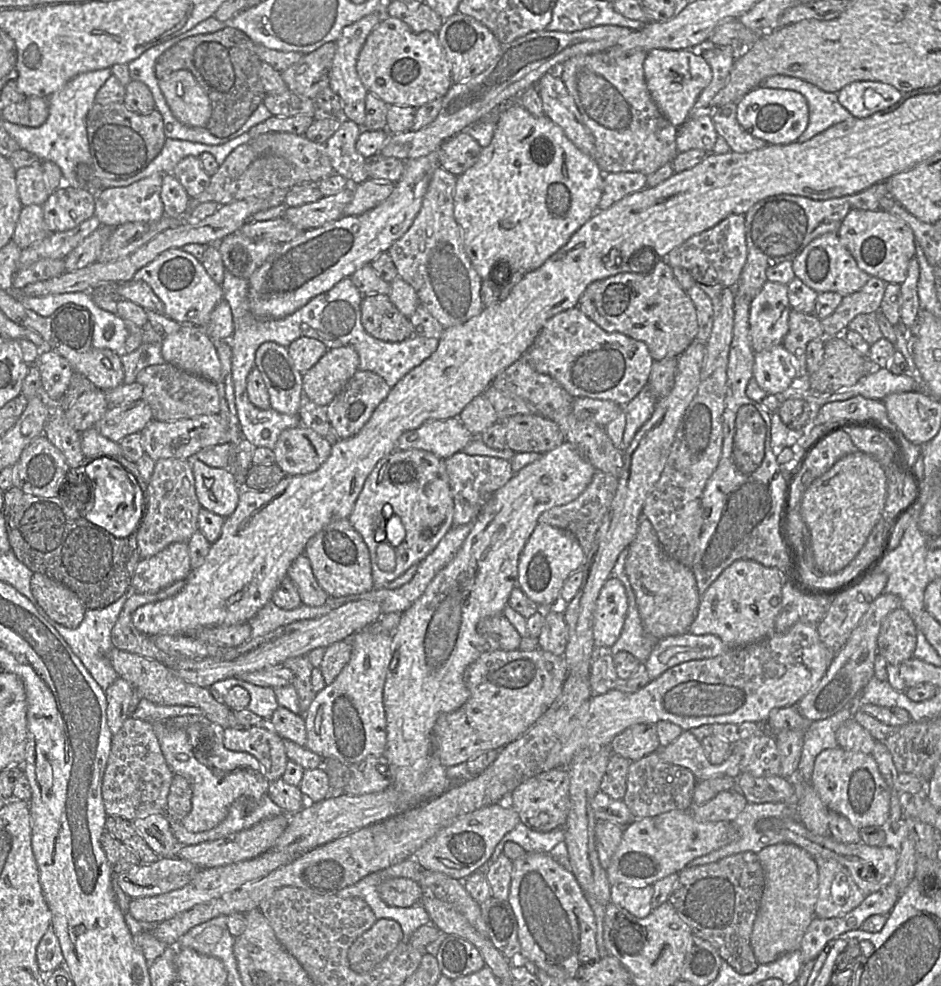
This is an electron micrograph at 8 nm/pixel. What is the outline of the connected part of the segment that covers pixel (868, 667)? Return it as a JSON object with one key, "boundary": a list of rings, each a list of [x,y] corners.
{"boundary":[[[882,593],[872,602],[846,644],[835,654],[826,674],[797,703],[798,710],[805,718],[811,722],[829,718],[848,707],[858,697],[875,675],[874,663],[881,624],[885,617],[896,608],[901,608],[901,600],[895,594]]]}

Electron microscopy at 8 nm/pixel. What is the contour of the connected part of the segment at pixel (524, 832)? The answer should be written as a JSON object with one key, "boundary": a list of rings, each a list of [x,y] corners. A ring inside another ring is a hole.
{"boundary":[[[519,823],[511,832],[507,833],[496,846],[490,859],[478,868],[476,872],[485,873],[491,865],[503,853],[503,846],[512,842],[522,847],[526,852],[549,852],[560,842],[564,842],[564,831],[562,828],[555,828],[552,831],[539,832]]]}

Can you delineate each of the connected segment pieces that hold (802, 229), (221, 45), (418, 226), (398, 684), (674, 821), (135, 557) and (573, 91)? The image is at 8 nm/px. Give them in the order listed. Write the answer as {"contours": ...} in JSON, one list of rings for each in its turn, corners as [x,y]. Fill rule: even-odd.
{"contours":[[[[882,181],[853,194],[827,200],[815,200],[793,194],[780,194],[754,204],[745,214],[747,260],[735,293],[753,299],[768,281],[767,268],[783,261],[793,261],[815,238],[826,233],[837,233],[852,210],[881,210],[880,200],[890,196],[886,182]]],[[[227,24],[222,30],[186,38],[160,55],[155,64],[158,80],[175,71],[188,70],[210,99],[212,113],[205,128],[220,138],[239,130],[267,95],[260,79],[262,60],[252,39]]],[[[439,166],[435,169],[422,206],[408,231],[389,248],[398,277],[411,285],[423,306],[444,329],[461,325],[481,313],[484,306],[481,300],[482,279],[476,272],[465,252],[460,227],[454,217],[454,192],[457,176]]],[[[564,441],[560,446],[546,452],[541,457],[522,468],[500,489],[498,489],[487,501],[473,521],[473,527],[465,539],[464,543],[457,551],[453,559],[443,567],[429,583],[424,593],[402,613],[400,623],[392,633],[392,661],[387,673],[384,685],[383,701],[386,714],[386,731],[387,742],[384,751],[384,757],[388,761],[391,772],[391,785],[399,793],[399,812],[404,813],[414,807],[422,805],[432,799],[435,799],[445,793],[451,786],[452,782],[447,777],[446,768],[441,764],[437,741],[434,735],[434,726],[437,719],[446,713],[453,712],[462,707],[469,698],[470,692],[464,681],[464,674],[469,665],[476,661],[483,653],[499,649],[495,640],[483,636],[477,632],[478,622],[485,617],[502,614],[504,608],[508,605],[510,594],[517,586],[518,563],[520,555],[527,543],[529,537],[537,526],[539,516],[546,510],[567,504],[575,500],[589,485],[595,473],[595,467],[583,456],[583,454],[572,444]]],[[[674,810],[636,819],[624,827],[621,842],[605,870],[611,886],[646,887],[684,870],[694,859],[732,842],[737,831],[730,821],[699,822],[691,811]]],[[[88,459],[85,460],[80,466],[76,468],[70,468],[66,475],[66,482],[62,487],[61,492],[54,497],[41,497],[33,494],[24,492],[18,487],[11,487],[4,492],[4,507],[3,507],[3,516],[5,519],[5,526],[8,536],[8,541],[12,551],[14,552],[15,557],[24,564],[28,569],[33,573],[43,574],[62,585],[69,588],[74,592],[78,598],[83,603],[86,609],[104,609],[112,603],[116,602],[120,597],[122,597],[126,592],[132,588],[132,578],[134,576],[137,564],[140,561],[140,553],[137,544],[137,532],[133,532],[130,536],[126,538],[117,538],[107,532],[105,529],[89,522],[83,515],[83,511],[79,511],[77,505],[74,503],[74,500],[69,497],[67,493],[67,487],[77,486],[83,484],[84,481],[87,481],[91,485],[90,479],[86,476],[85,470]]],[[[644,51],[610,59],[606,52],[578,55],[565,61],[558,74],[595,139],[595,157],[603,174],[640,172],[646,176],[671,163],[678,154],[678,128],[661,113],[647,88]]]]}

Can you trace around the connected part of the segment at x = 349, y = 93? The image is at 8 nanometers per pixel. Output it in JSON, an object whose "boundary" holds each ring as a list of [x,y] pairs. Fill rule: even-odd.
{"boundary":[[[372,13],[343,28],[336,41],[336,51],[333,58],[329,87],[342,101],[342,116],[363,128],[365,121],[365,104],[368,91],[361,82],[356,70],[360,51],[371,31],[378,25],[383,13]]]}

